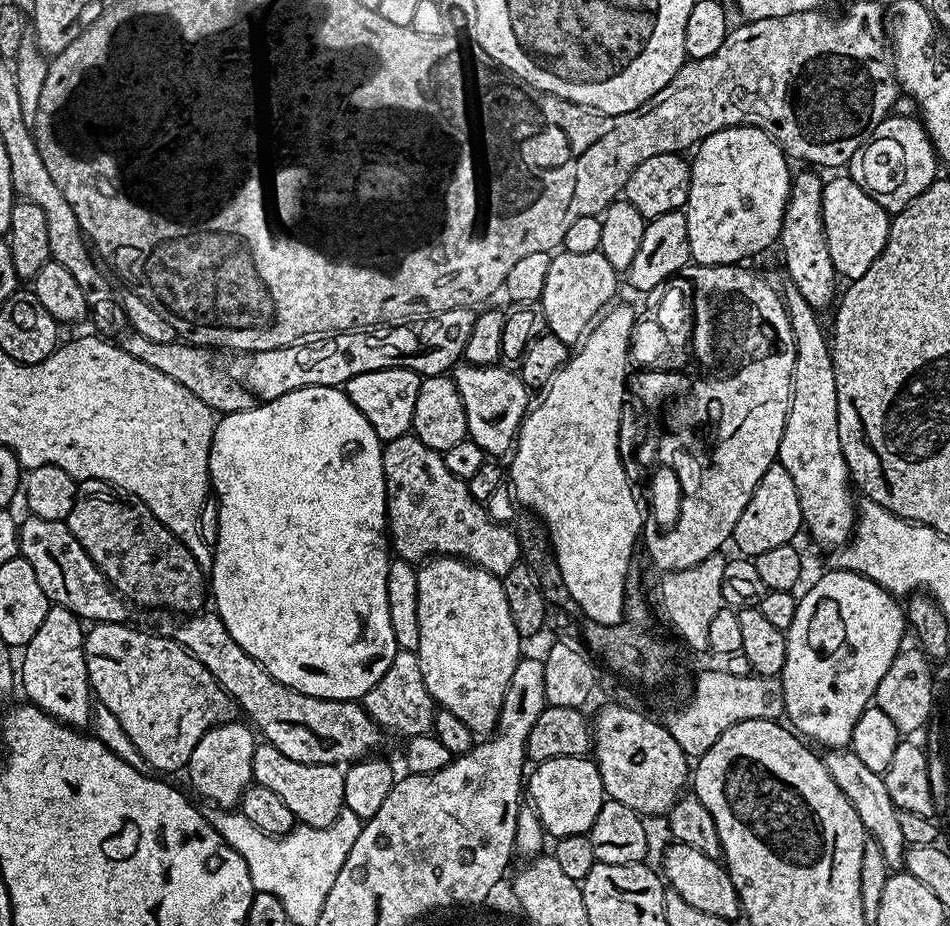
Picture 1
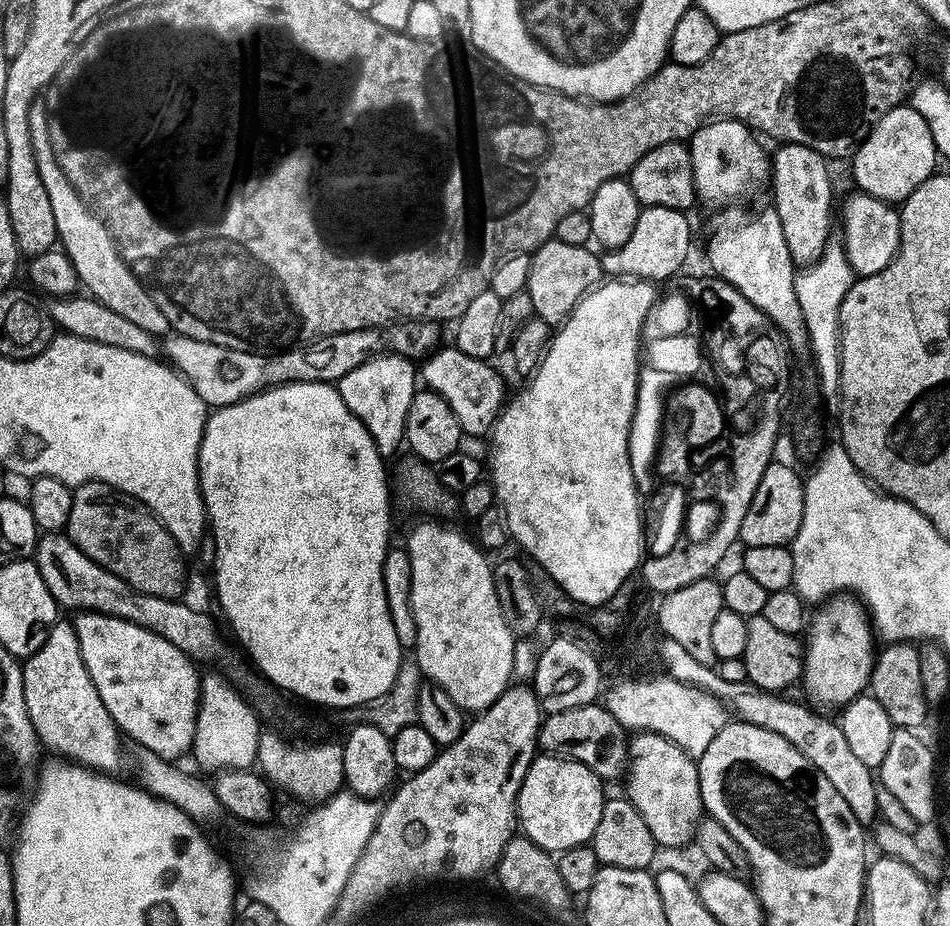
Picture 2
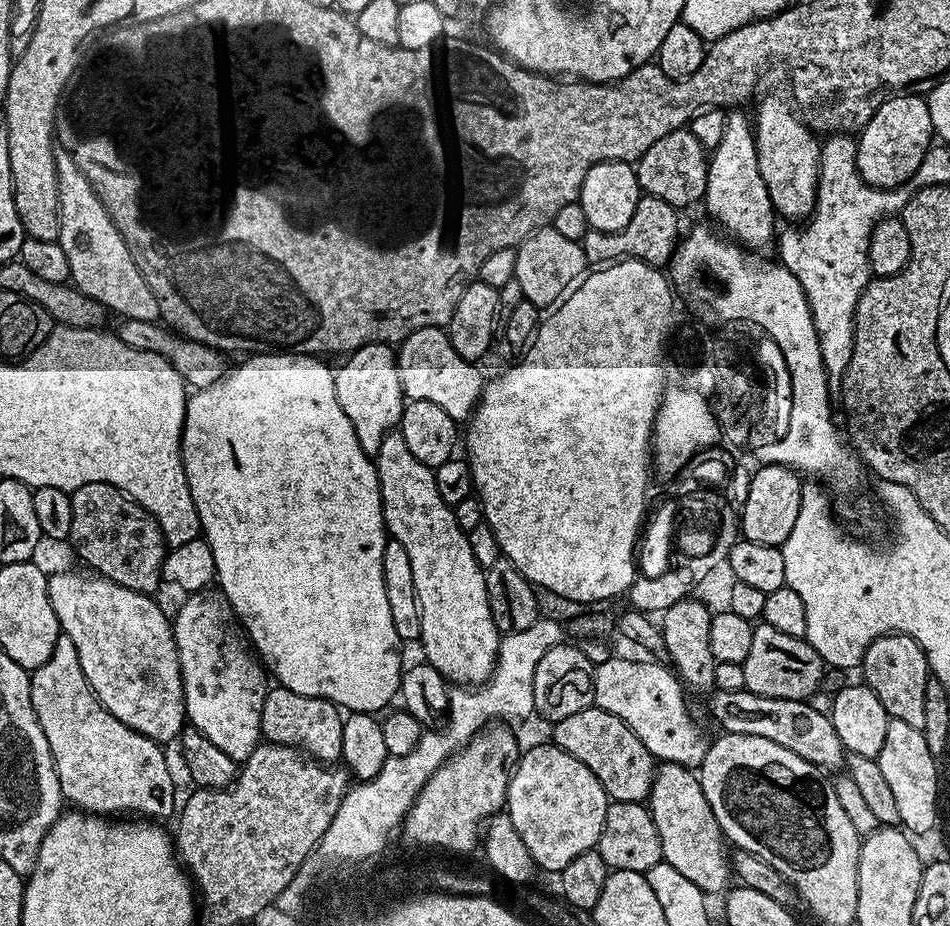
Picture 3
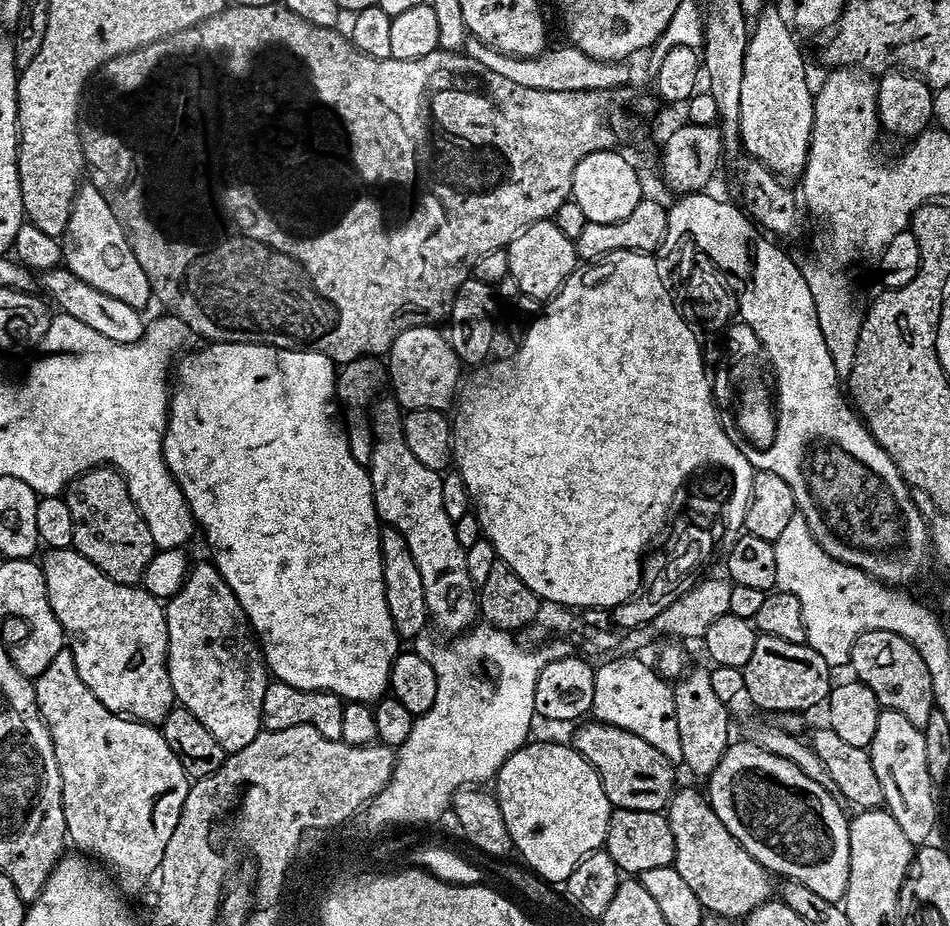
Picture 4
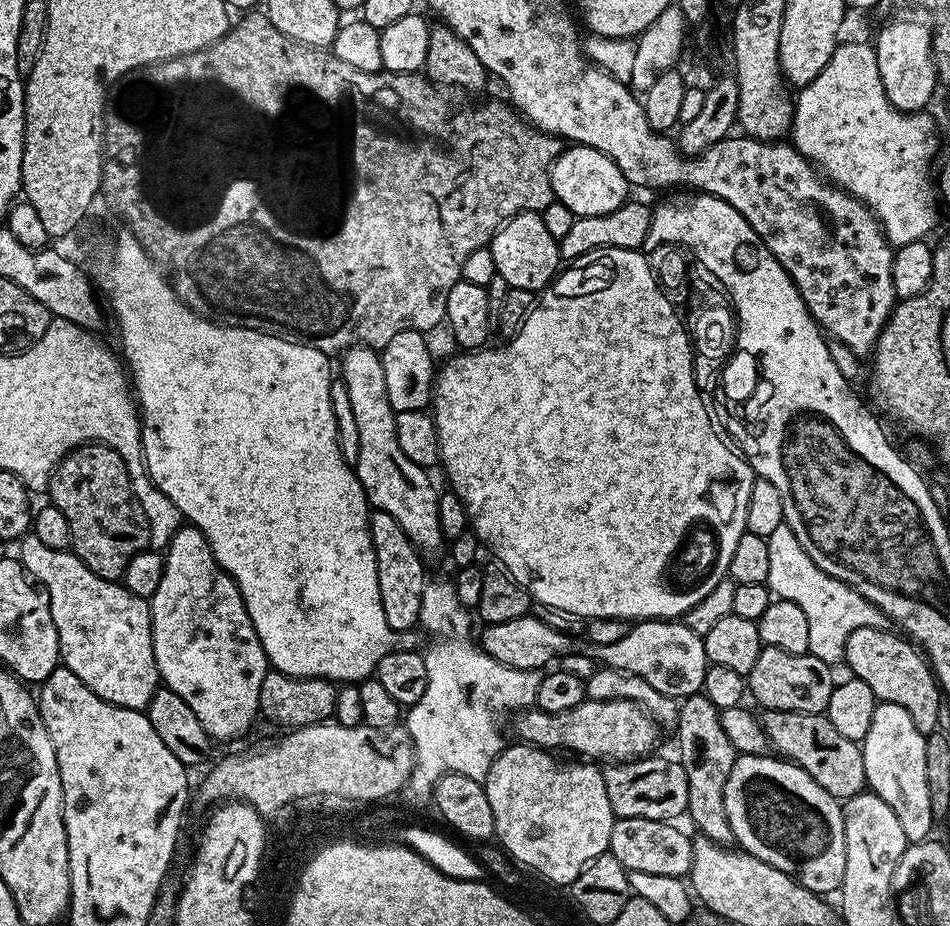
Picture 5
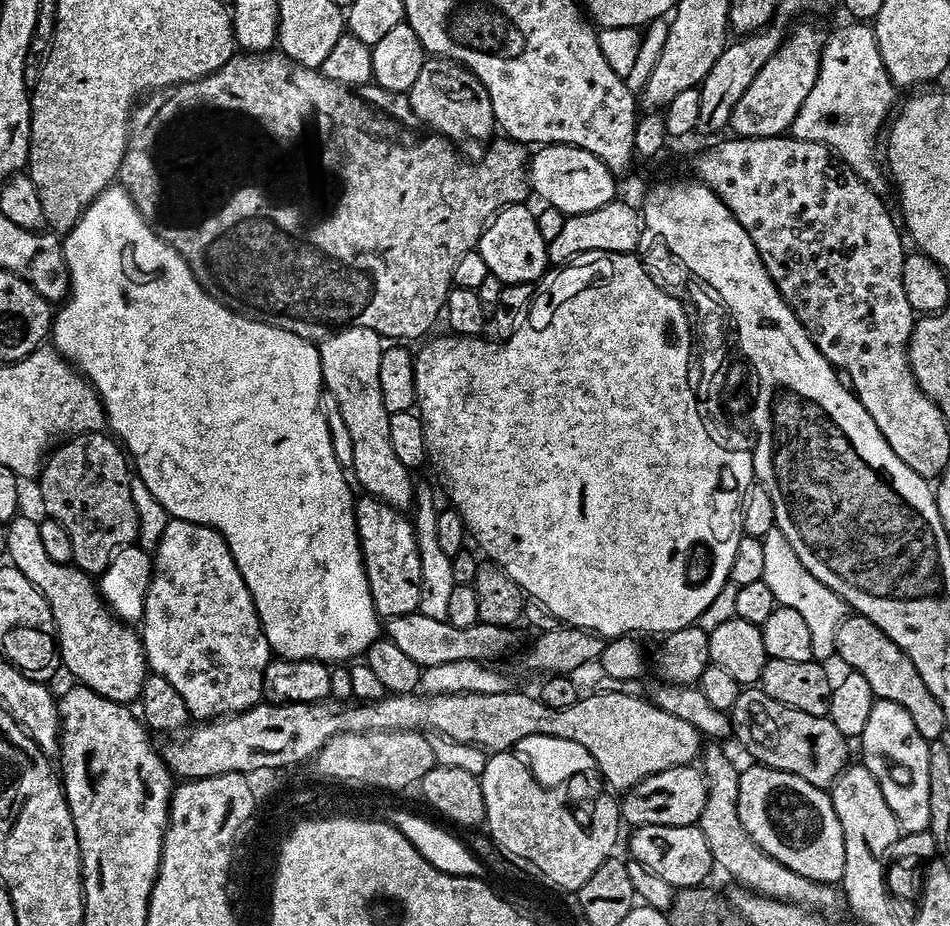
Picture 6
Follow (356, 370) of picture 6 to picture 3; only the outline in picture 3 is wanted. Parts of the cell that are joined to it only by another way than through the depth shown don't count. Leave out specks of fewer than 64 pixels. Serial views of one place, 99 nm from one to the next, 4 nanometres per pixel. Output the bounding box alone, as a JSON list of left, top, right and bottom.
[374,430,502,686]

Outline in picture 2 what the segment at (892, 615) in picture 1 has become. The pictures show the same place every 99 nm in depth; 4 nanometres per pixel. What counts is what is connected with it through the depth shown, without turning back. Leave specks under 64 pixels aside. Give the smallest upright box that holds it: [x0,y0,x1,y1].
[802,594,874,709]

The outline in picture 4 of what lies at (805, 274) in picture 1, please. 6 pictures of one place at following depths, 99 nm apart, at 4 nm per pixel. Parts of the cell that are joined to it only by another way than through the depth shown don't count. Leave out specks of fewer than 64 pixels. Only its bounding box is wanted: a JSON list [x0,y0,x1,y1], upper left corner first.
[738,8,814,178]

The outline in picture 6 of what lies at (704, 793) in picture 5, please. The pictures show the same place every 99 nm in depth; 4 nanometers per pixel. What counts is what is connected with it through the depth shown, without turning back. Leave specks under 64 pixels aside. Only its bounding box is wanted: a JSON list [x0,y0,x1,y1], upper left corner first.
[699,742,838,910]

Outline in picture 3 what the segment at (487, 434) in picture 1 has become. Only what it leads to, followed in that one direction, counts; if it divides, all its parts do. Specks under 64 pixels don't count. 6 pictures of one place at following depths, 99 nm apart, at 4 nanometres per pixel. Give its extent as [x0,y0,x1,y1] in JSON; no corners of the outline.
[396,328,485,422]

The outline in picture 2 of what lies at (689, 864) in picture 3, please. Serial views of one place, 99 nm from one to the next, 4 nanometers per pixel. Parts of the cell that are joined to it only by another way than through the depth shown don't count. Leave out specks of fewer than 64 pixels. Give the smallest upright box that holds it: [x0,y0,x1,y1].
[626,732,704,848]

